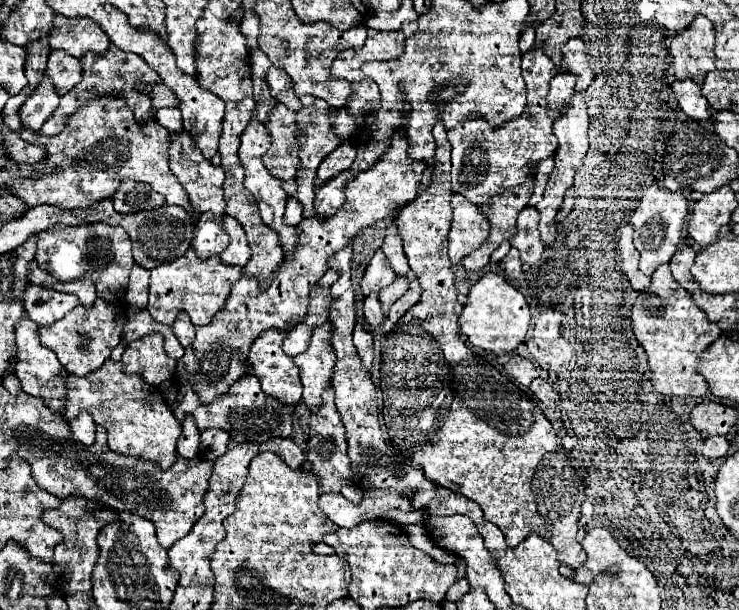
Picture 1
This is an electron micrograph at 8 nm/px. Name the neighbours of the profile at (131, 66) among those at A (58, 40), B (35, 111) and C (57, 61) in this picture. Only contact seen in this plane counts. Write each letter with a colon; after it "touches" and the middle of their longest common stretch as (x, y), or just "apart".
A: touches (94, 51)
B: touches (51, 114)
C: touches (78, 81)

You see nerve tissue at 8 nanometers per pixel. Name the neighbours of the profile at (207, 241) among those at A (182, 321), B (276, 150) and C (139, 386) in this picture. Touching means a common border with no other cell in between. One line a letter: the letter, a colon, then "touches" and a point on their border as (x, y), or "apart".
A: apart
B: apart
C: apart

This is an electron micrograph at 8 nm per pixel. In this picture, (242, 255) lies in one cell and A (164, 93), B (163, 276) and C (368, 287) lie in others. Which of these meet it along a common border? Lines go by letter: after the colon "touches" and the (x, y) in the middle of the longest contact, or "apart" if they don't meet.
A: apart
B: touches (229, 264)
C: apart

